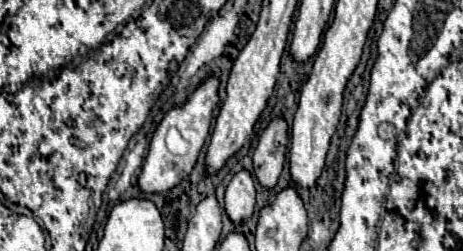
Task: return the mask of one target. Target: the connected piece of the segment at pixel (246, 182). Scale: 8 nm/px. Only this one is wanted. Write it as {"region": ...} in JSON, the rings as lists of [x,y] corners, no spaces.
{"region":[[[247,171],[237,173],[225,191],[225,211],[233,225],[249,221],[255,211],[255,183]]]}

